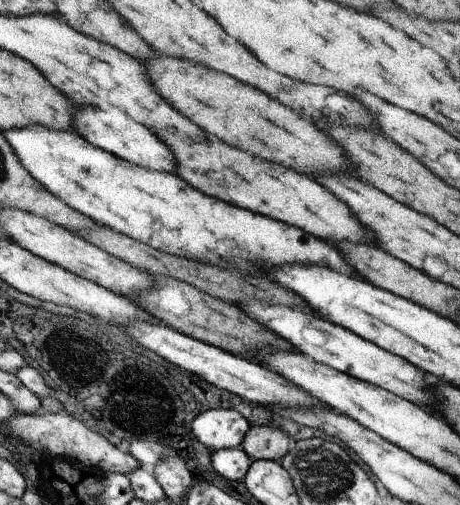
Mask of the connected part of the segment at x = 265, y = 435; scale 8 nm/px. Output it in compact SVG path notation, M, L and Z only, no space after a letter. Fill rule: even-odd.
M255 424L249 429L242 449L251 461L272 460L280 463L291 445L292 439L282 428Z

